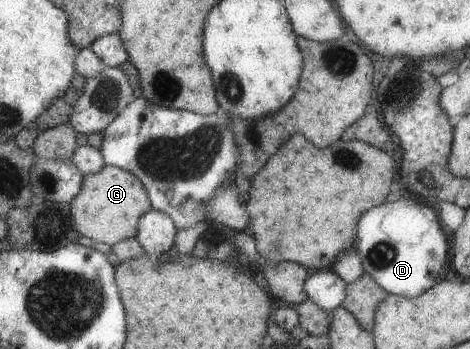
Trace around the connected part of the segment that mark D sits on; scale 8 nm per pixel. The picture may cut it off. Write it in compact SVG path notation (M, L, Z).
M407 194L391 203L376 205L360 217L360 239L354 241L353 250L358 254L362 267L366 274L387 293L413 298L426 292L433 284L444 279L444 267L448 261L446 251L446 237L438 225L434 208L430 209L428 204L422 205L418 200L408 199Z

